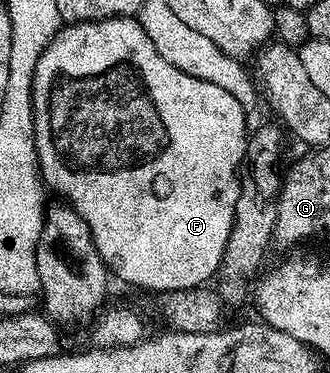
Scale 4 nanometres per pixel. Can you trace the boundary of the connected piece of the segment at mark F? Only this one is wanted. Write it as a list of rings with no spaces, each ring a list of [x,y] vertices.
[[[113,16],[107,20],[70,22],[54,35],[52,42],[44,50],[44,54],[40,54],[40,62],[36,62],[36,74],[32,78],[32,106],[34,107],[34,149],[38,152],[38,166],[43,185],[49,191],[51,188],[58,195],[55,197],[61,198],[65,203],[69,204],[74,209],[74,213],[85,222],[86,231],[89,232],[91,240],[94,241],[94,248],[98,251],[98,257],[102,259],[107,269],[113,275],[115,272],[124,283],[135,284],[138,288],[147,288],[151,294],[157,294],[160,292],[171,292],[172,290],[184,290],[185,288],[201,288],[207,283],[206,279],[210,275],[211,279],[217,273],[224,258],[224,246],[228,246],[228,234],[232,234],[232,222],[234,221],[238,185],[240,183],[240,165],[248,139],[244,110],[240,106],[240,102],[236,102],[236,98],[232,94],[228,94],[228,90],[220,90],[220,86],[212,86],[200,78],[192,78],[188,74],[184,74],[184,70],[176,70],[176,66],[172,66],[168,62],[164,62],[164,58],[160,58],[156,46],[152,46],[149,31],[143,28],[137,19],[129,16]]]

